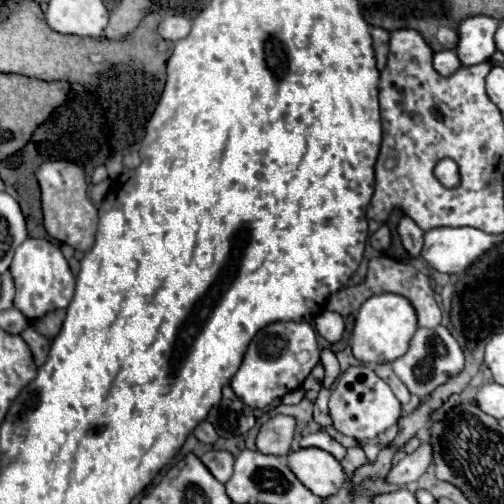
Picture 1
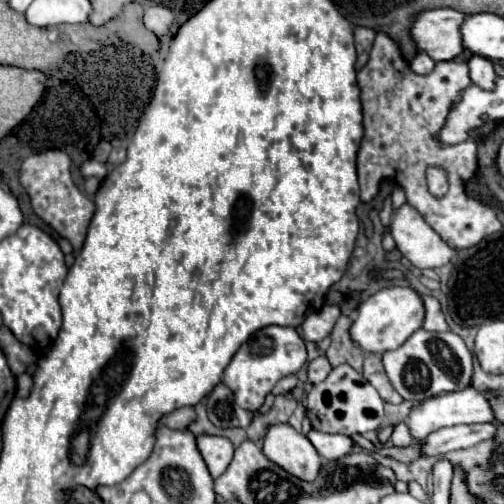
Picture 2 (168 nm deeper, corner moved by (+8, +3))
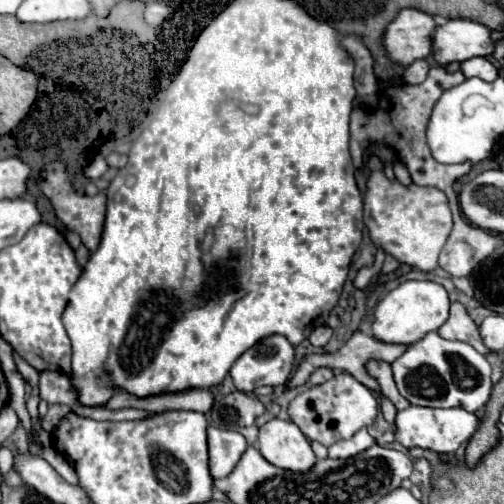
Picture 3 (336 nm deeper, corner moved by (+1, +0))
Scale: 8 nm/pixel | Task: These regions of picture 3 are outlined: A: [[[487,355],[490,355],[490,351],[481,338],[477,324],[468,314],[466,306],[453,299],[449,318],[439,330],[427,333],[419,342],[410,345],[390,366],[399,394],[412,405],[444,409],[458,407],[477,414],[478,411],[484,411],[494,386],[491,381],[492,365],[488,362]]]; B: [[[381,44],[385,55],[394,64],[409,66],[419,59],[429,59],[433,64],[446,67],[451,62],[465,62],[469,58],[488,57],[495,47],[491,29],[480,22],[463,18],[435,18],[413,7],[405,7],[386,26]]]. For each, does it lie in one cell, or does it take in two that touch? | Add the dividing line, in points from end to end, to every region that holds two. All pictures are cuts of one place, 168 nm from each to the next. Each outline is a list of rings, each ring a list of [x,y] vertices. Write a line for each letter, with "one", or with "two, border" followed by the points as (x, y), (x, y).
A: two, border (437, 331), (446, 339), (458, 339), (472, 345), (481, 354), (486, 356)
B: two, border (436, 18), (429, 39), (430, 57)

